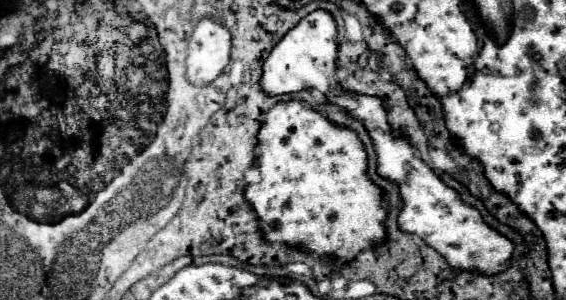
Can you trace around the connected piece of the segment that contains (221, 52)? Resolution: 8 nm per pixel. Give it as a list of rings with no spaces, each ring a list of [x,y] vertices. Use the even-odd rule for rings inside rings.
[[[203,17],[189,39],[187,77],[195,85],[211,83],[229,63],[231,31],[213,17]]]

